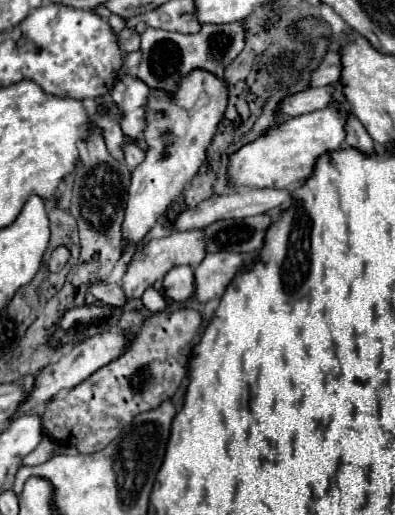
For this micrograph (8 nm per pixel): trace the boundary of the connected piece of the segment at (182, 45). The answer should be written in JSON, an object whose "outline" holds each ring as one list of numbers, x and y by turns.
{"outline":[[245,22,231,24,201,24,197,34,179,34,157,28,147,28,141,34,141,52,143,60,137,68,137,78,145,82,151,90,163,90,173,96,181,78,193,70,207,70,217,78,223,78,225,68,239,56,245,46]]}

